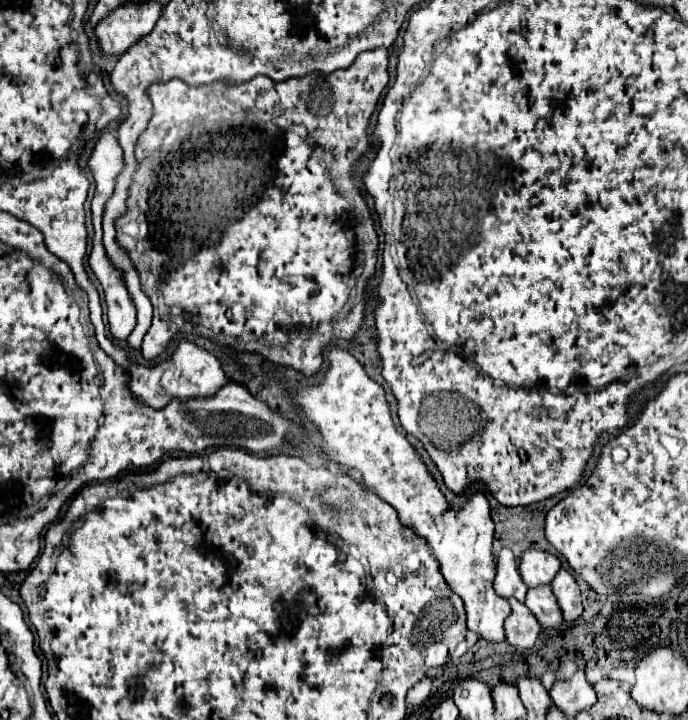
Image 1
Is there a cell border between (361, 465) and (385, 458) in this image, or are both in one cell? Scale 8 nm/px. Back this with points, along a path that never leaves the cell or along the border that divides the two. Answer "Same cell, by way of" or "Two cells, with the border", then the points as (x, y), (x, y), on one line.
Same cell, by way of (374, 468)

